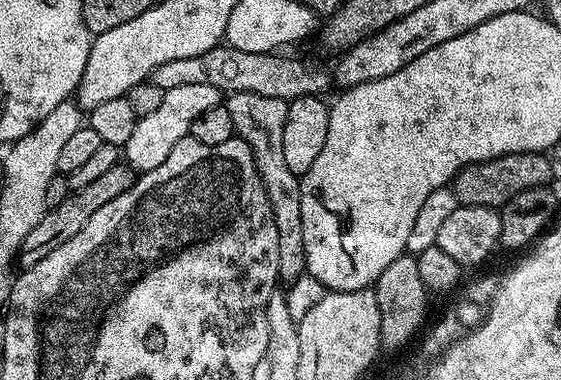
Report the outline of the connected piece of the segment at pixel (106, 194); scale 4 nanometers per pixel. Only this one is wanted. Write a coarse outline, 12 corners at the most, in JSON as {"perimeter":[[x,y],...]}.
{"perimeter":[[118,161],[47,208],[18,256],[33,267],[70,241],[102,205],[126,193],[132,168]]}

